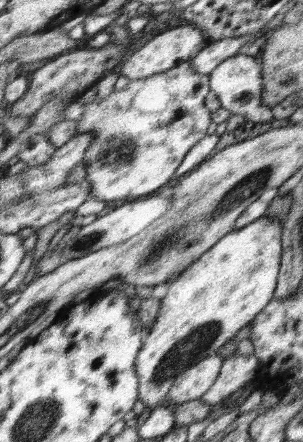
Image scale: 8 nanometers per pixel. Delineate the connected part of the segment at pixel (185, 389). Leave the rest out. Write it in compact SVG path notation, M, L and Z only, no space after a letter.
M214 354L188 367L175 379L170 388L169 399L172 403L184 403L188 400L199 400L216 383L220 376L224 359Z

